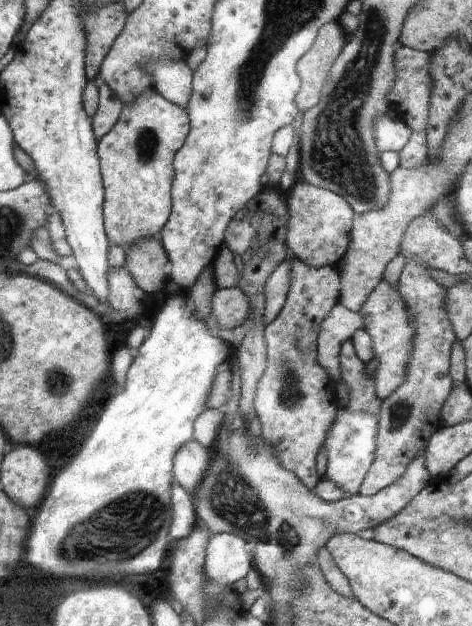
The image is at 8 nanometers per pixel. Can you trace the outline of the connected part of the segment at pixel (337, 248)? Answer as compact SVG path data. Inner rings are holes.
M298 177L285 193L288 202L288 232L286 246L289 255L300 259L312 268L336 266L344 256L350 240L350 229L354 212L351 206L335 192L318 188Z

